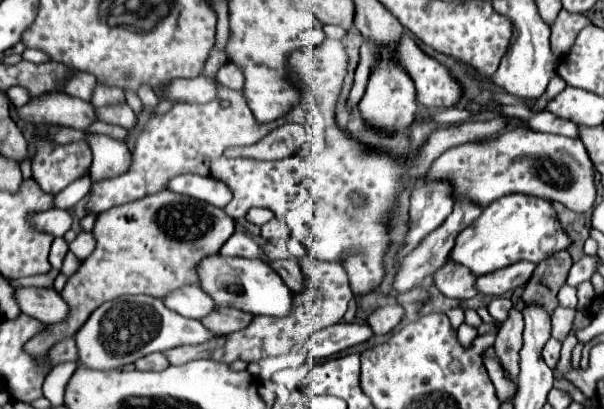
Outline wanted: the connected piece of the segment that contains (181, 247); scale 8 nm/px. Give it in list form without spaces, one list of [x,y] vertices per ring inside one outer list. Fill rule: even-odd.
[[[160,191],[160,195],[148,195],[104,211],[94,225],[94,253],[82,261],[62,291],[62,297],[70,307],[68,321],[46,325],[48,331],[32,337],[32,341],[24,345],[24,351],[28,351],[28,355],[32,355],[36,361],[44,363],[50,345],[56,343],[56,339],[74,335],[84,325],[88,315],[104,301],[138,293],[162,299],[166,293],[178,287],[198,283],[198,261],[206,255],[218,253],[222,243],[232,233],[234,219],[228,217],[224,209],[192,197],[176,195],[172,191]]]

